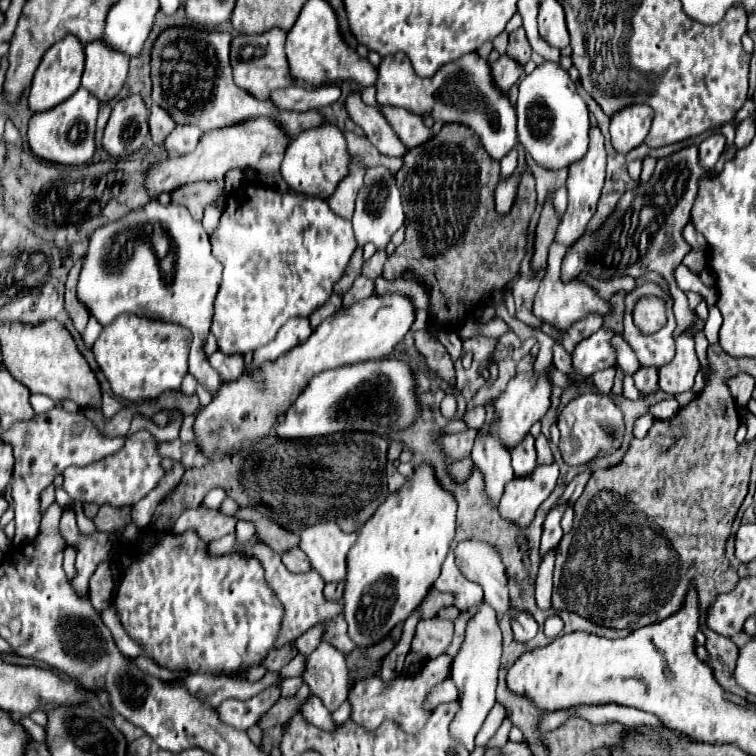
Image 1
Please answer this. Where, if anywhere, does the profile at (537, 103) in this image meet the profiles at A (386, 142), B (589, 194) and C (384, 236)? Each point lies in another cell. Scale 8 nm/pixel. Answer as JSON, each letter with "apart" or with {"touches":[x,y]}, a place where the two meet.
{"A":"apart","B":{"touches":[587,150]},"C":"apart"}

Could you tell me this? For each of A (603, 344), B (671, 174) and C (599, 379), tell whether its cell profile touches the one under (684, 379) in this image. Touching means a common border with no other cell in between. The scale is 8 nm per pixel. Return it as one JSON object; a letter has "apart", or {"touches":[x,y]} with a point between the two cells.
{"A":"apart","B":{"touches":[693,347]},"C":"apart"}

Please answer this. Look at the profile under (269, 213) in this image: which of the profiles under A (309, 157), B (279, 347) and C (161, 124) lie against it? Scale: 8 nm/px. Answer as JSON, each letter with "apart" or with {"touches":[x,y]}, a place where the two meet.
{"A":{"touches":[308,195]},"B":{"touches":[279,330]},"C":"apart"}

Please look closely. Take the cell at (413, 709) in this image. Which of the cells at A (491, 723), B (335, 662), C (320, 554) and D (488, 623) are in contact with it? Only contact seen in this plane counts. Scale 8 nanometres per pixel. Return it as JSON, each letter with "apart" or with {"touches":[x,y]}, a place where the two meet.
{"A":"apart","B":{"touches":[349,690]},"C":"apart","D":{"touches":[450,668]}}

